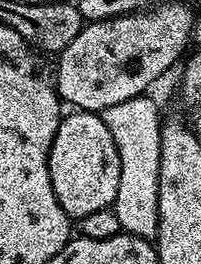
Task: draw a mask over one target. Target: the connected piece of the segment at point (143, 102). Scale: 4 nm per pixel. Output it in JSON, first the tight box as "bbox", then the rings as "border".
{"bbox":[102,94,161,241],"border":[[[146,94],[121,101],[121,105],[109,105],[102,111],[105,129],[117,145],[121,157],[121,182],[117,184],[117,197],[113,210],[117,213],[119,230],[124,235],[154,241],[159,232],[157,197],[159,196],[159,170],[161,169],[161,133],[159,107]]]}

